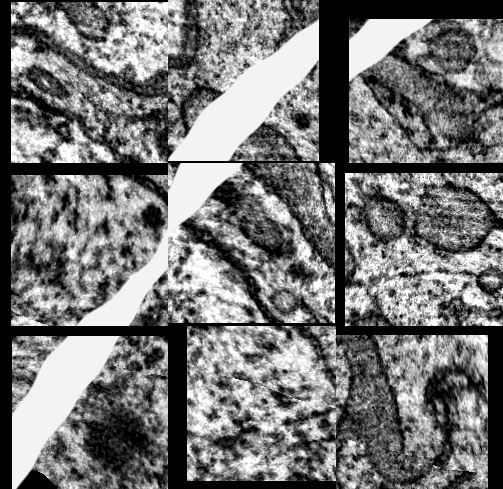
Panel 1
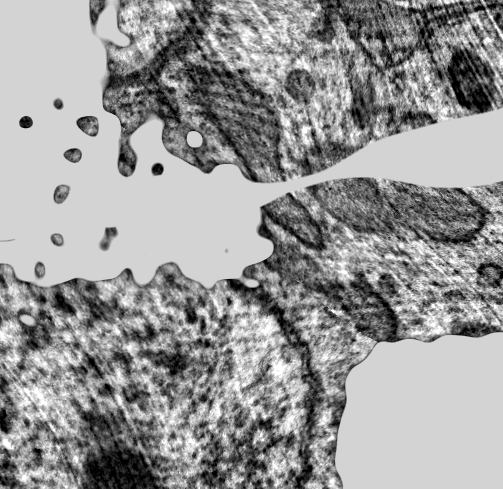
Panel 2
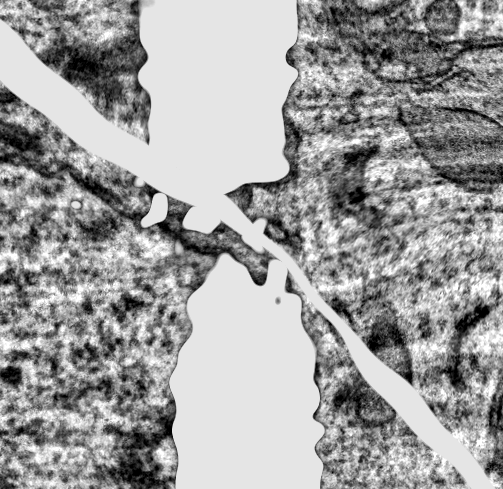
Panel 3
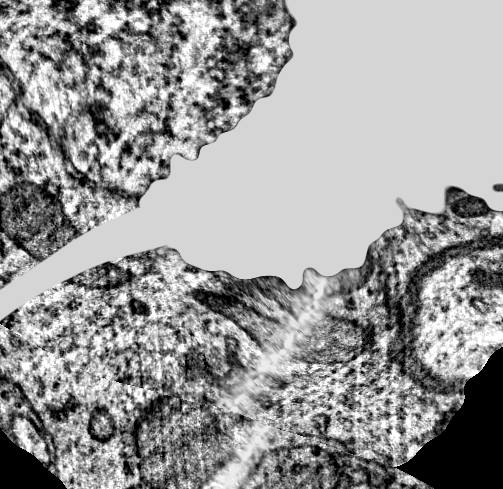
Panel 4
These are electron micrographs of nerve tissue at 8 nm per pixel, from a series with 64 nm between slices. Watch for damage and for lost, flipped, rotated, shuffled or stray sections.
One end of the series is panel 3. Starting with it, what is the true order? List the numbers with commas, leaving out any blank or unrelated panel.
3, 4, 1, 2

